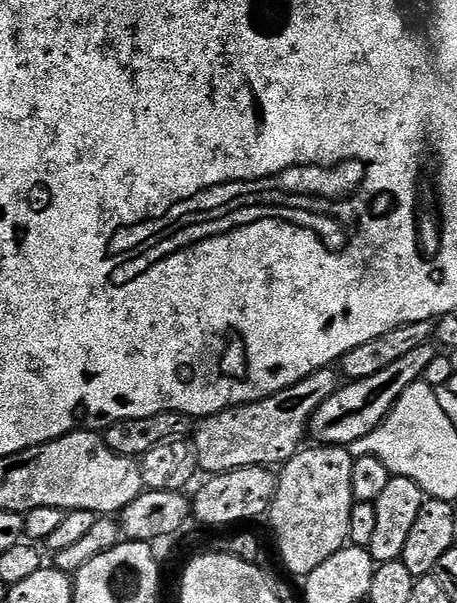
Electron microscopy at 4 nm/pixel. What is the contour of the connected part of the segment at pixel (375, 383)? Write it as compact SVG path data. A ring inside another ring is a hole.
M437 343L416 346L416 350L404 354L396 362L391 362L388 370L380 370L380 374L372 374L372 378L360 378L343 383L338 391L333 392L318 407L316 414L312 414L308 429L309 439L322 446L349 446L372 434L372 430L376 430L376 426L384 422L392 406L396 406L400 394L404 394L408 386L422 380L424 370L428 370L432 358L438 355L440 348Z

